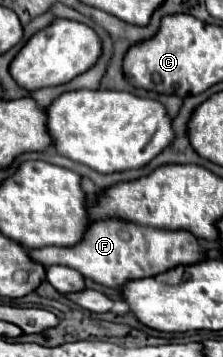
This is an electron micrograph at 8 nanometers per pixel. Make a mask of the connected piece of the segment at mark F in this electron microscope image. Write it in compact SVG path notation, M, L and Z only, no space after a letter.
M95 221L87 227L83 239L71 247L29 249L29 257L45 267L65 265L107 287L121 287L129 279L151 277L175 265L189 265L203 259L203 249L189 231L167 231L137 227L123 221Z

